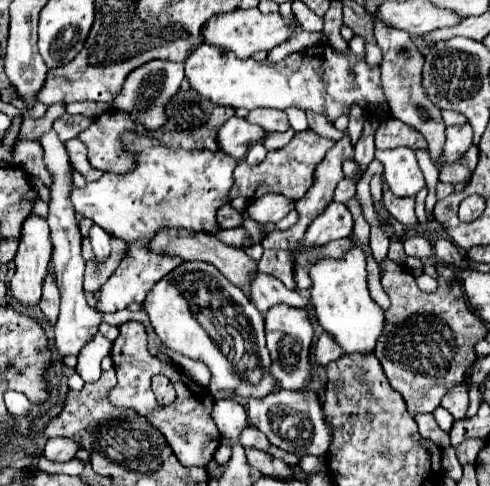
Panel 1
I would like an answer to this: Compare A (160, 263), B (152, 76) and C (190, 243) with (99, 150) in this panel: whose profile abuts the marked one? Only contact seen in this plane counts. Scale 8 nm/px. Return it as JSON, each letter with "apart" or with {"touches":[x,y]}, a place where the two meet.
{"A":{"touches":[127,152]},"B":{"touches":[131,116]},"C":"apart"}

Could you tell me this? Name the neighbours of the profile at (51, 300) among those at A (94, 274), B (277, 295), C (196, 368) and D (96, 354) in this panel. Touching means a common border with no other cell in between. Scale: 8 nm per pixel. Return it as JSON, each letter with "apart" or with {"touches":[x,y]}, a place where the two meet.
{"A":"apart","B":"apart","C":{"touches":[59,299]},"D":"apart"}

